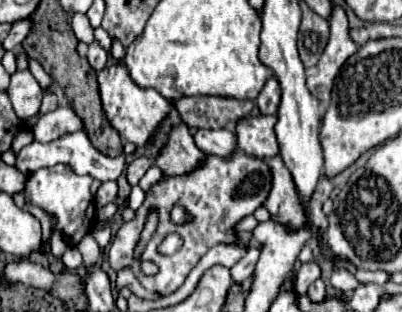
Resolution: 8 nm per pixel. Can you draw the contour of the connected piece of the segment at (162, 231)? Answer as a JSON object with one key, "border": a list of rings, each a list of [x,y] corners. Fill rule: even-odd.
{"border":[[[234,150],[234,154],[230,154],[230,158],[218,158],[218,156],[210,154],[190,174],[182,174],[182,176],[164,176],[162,174],[162,178],[156,184],[152,184],[150,190],[146,192],[146,200],[136,210],[136,218],[130,220],[130,222],[124,222],[120,226],[120,230],[116,232],[116,236],[112,238],[110,252],[108,252],[110,266],[116,272],[122,270],[122,268],[130,268],[146,290],[160,292],[162,296],[172,294],[174,290],[178,290],[182,286],[182,282],[186,280],[190,270],[198,264],[198,260],[212,246],[234,244],[236,242],[234,226],[242,218],[250,216],[258,206],[264,204],[264,200],[268,198],[268,192],[270,192],[270,178],[272,176],[270,176],[270,168],[266,166],[266,162],[260,160],[260,158],[242,154],[242,150]],[[176,204],[182,206],[192,220],[182,222],[182,224],[174,224],[170,220],[170,210]],[[152,206],[156,206],[158,212],[160,212],[160,224],[158,224],[154,236],[150,238],[150,242],[146,244],[144,260],[154,262],[158,266],[158,272],[154,276],[144,276],[138,262],[132,258],[132,252],[136,248],[136,242],[138,242],[140,234],[142,234],[148,208],[152,208]],[[170,232],[178,232],[184,238],[184,244],[176,254],[168,256],[166,260],[160,260],[160,254],[158,254],[156,246]]]}

